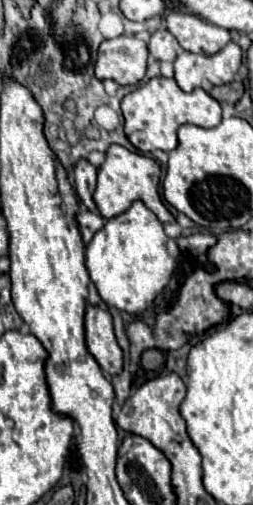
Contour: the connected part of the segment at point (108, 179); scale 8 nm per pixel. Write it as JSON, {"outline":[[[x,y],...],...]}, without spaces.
{"outline":[[[111,145],[107,149],[105,163],[97,171],[97,189],[93,193],[97,211],[101,213],[103,219],[113,219],[125,213],[125,209],[129,209],[133,201],[143,201],[157,215],[161,223],[175,223],[175,217],[169,213],[169,209],[163,205],[159,197],[159,175],[161,167],[153,159],[133,153],[121,145]]]}

